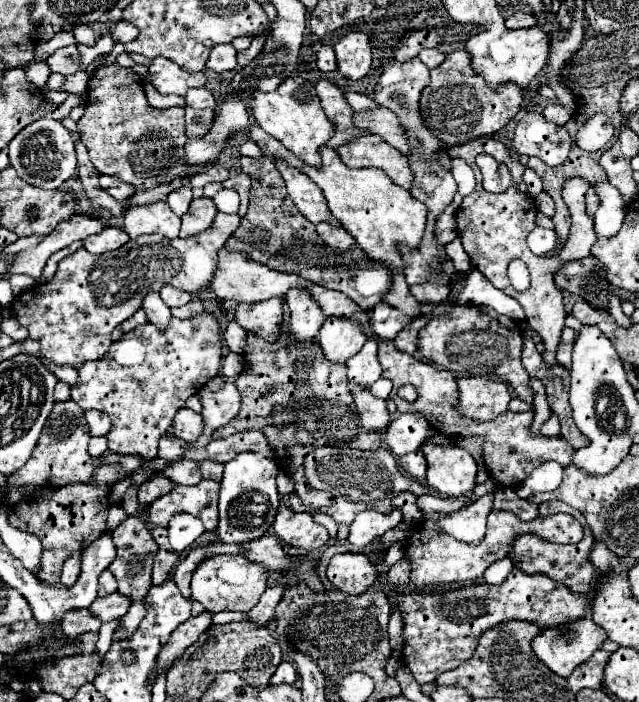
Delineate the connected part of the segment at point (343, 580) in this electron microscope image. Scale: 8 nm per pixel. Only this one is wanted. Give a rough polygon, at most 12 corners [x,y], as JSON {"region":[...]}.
{"region":[[335,554],[327,578],[347,594],[379,576],[365,554]]}

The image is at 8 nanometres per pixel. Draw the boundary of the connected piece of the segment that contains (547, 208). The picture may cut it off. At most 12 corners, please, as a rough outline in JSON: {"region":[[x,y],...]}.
{"region":[[546,192],[534,199],[538,211],[550,218],[555,204]]}

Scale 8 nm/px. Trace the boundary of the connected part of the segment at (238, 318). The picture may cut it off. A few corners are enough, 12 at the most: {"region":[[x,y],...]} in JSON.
{"region":[[283,298],[239,304],[235,322],[269,342],[279,334]]}

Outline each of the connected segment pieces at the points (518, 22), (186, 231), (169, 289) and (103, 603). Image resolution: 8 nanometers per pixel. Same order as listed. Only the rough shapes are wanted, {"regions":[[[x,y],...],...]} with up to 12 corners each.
{"regions":[[[515,12],[505,20],[505,26],[531,28],[537,24],[527,12]],[[203,196],[181,218],[181,238],[199,234],[215,220],[215,204]],[[163,286],[163,302],[171,308],[191,300],[187,292],[173,286]],[[115,592],[89,606],[101,622],[123,618],[131,602]]]}

